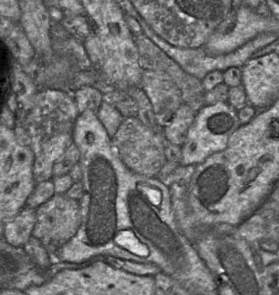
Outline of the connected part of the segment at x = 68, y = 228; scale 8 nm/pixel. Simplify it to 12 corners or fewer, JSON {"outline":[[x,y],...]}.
{"outline":[[54,194],[36,208],[32,236],[49,255],[80,227],[79,201]]}

